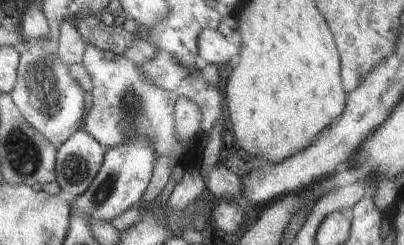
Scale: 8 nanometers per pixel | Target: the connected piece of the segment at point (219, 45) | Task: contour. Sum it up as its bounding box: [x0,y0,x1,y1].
[199,29,236,64]

